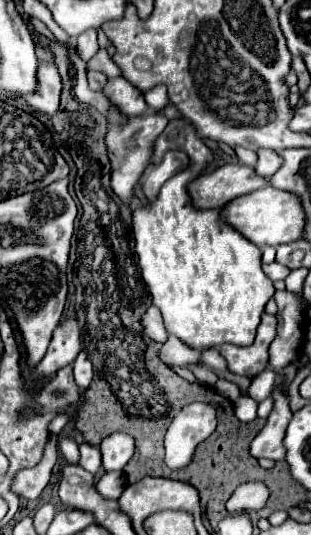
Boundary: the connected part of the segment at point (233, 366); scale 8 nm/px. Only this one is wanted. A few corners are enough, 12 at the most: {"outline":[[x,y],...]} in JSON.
{"outline":[[262,314],[250,346],[218,346],[228,372],[254,378],[266,368],[276,316]]}

